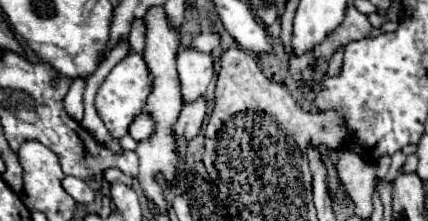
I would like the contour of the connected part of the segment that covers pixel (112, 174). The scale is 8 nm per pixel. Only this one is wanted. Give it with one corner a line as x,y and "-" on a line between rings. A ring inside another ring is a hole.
105,169
105,179
111,183
111,181
119,181
119,183
125,183
129,187
135,187
133,179
125,173
121,173
121,169

